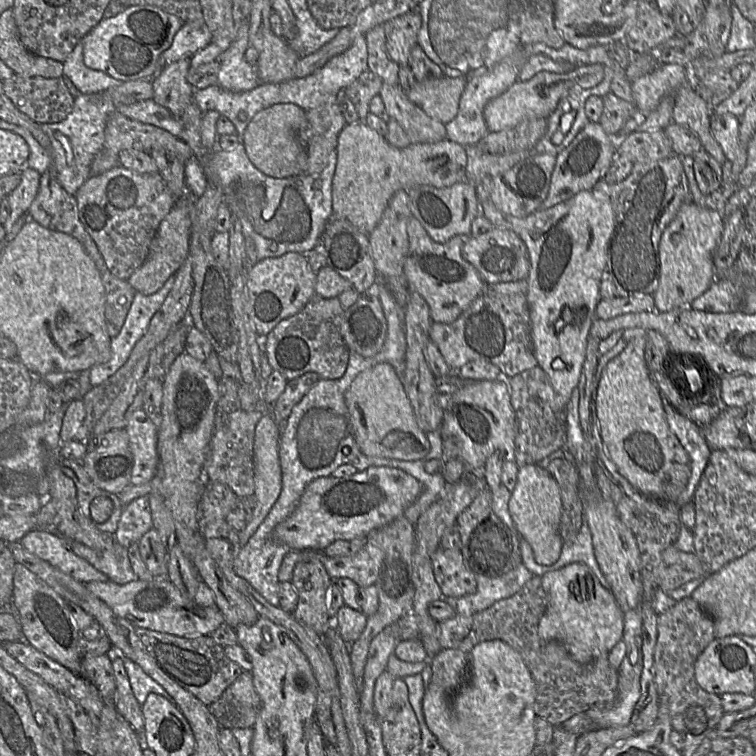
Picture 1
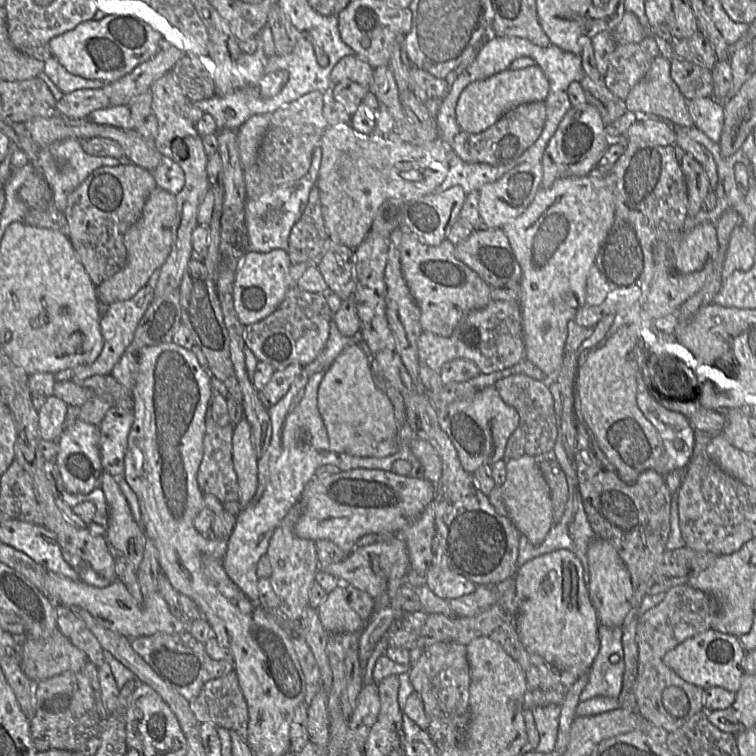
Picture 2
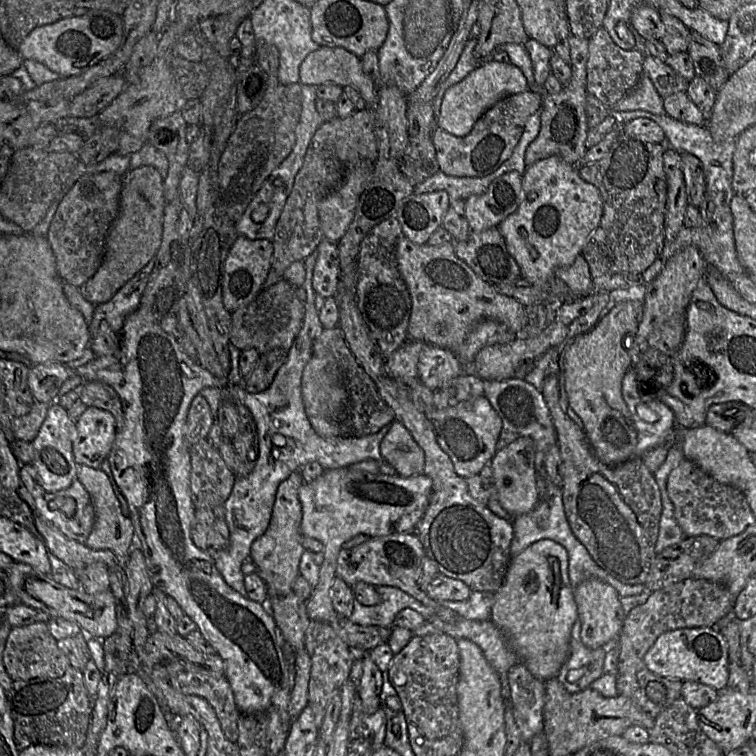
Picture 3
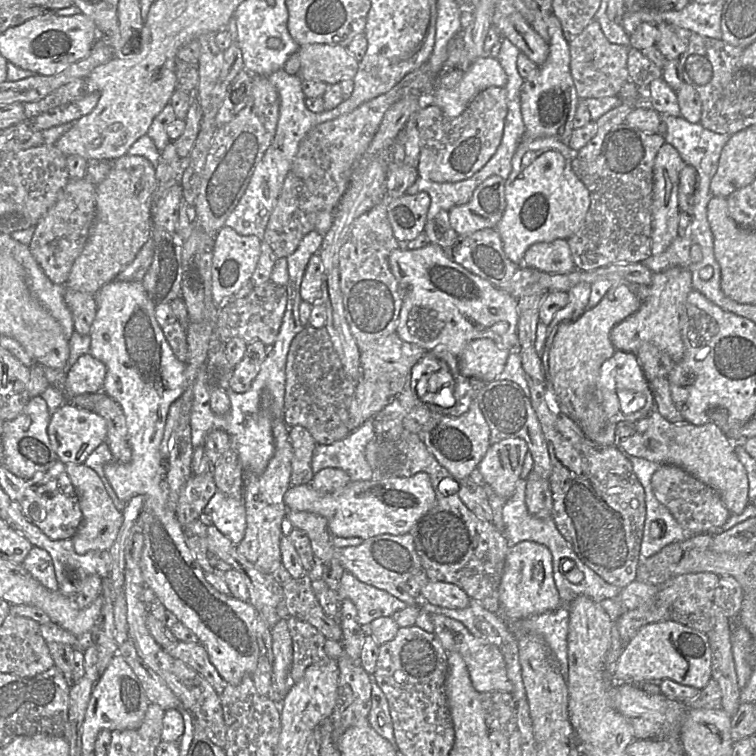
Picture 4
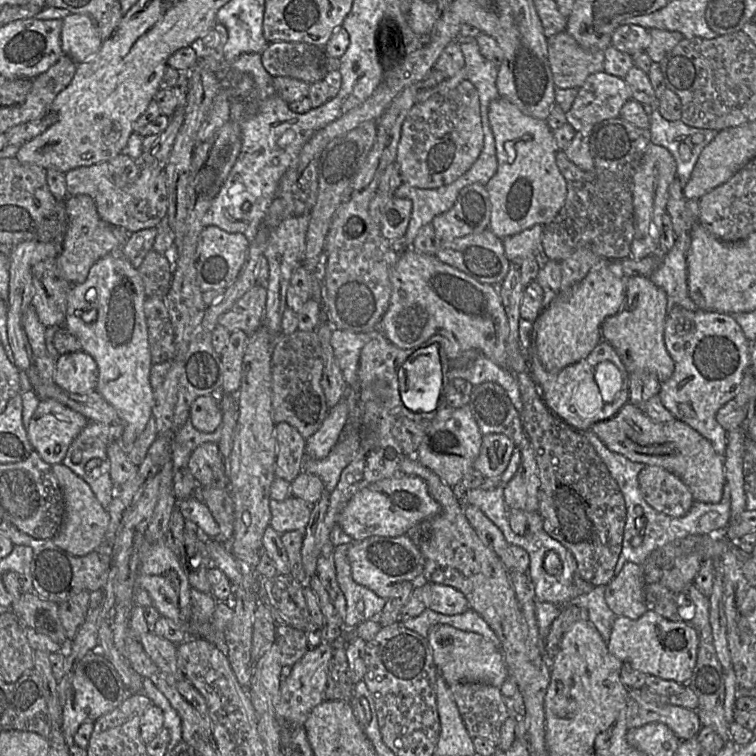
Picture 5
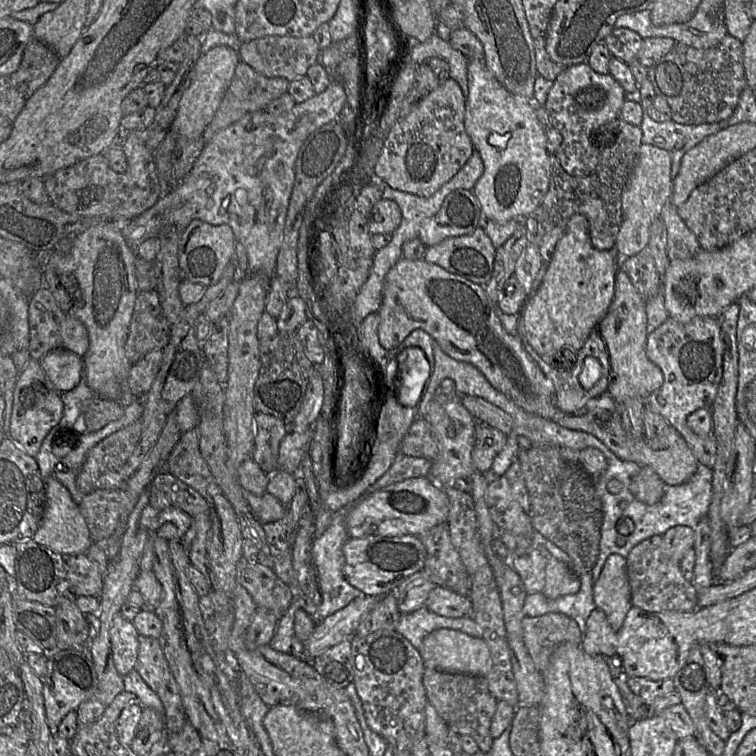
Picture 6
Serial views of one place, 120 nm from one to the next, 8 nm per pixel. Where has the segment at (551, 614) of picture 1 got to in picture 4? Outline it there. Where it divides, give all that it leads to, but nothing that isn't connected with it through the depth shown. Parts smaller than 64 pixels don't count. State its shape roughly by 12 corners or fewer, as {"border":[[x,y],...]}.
{"border":[[544,545],[508,548],[498,598],[509,620],[564,605]]}

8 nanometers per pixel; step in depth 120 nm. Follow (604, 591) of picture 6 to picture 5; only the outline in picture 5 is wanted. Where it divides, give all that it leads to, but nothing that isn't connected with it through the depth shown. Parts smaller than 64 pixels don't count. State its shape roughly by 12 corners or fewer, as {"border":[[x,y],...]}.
{"border":[[626,562],[605,586],[617,616],[649,607],[641,565]]}

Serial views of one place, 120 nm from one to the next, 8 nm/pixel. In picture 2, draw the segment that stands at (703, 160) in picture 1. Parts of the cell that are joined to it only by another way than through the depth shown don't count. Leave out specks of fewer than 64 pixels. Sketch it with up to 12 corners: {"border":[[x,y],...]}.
{"border":[[672,147],[687,187],[687,217],[701,211],[709,179],[700,163]]}

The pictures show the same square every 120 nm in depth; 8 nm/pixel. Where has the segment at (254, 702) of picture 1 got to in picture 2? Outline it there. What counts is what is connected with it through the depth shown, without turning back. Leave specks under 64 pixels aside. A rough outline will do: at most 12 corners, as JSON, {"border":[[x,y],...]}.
{"border":[[234,671],[190,700],[197,720],[247,742],[248,706]]}

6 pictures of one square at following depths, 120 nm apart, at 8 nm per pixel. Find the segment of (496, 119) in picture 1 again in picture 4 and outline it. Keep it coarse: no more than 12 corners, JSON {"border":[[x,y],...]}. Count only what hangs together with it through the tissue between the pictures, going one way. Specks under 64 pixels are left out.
{"border":[[477,58],[433,103],[450,118],[483,90],[505,87],[499,60]]}

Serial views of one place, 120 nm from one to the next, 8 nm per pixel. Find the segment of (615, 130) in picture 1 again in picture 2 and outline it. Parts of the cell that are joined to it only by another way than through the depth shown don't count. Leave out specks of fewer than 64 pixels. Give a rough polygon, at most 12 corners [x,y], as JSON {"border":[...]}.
{"border":[[602,78],[580,81],[587,101],[596,107],[604,125],[627,112]]}

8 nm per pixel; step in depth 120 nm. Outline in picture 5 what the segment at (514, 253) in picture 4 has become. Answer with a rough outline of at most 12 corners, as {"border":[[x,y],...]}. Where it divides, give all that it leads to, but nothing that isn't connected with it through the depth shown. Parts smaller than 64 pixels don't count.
{"border":[[500,97],[485,184],[501,240],[551,222],[567,197],[546,121]]}

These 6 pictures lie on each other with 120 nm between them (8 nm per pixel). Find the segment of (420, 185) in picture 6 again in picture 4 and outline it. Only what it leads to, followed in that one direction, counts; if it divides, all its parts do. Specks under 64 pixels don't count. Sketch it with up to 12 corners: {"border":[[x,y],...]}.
{"border":[[480,92],[450,118],[420,109],[419,177],[473,176],[501,144],[508,94]]}

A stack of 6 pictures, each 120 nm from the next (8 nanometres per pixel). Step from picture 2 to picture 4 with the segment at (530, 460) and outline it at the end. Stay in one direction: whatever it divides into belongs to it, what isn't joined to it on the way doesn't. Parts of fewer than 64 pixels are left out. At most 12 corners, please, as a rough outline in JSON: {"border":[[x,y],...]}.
{"border":[[525,440],[489,446],[477,469],[495,494],[516,491]]}

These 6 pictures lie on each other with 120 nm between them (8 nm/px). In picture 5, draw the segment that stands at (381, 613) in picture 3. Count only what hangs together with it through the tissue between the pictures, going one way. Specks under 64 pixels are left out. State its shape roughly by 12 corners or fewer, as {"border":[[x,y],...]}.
{"border":[[349,544],[331,559],[346,599],[345,626],[376,620],[386,599],[354,581]]}

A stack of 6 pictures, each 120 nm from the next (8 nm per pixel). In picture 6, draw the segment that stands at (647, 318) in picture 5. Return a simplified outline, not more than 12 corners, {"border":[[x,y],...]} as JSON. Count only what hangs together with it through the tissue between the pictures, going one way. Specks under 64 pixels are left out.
{"border":[[620,269],[597,327],[606,344],[606,393],[620,406],[664,383],[646,355],[646,301]]}

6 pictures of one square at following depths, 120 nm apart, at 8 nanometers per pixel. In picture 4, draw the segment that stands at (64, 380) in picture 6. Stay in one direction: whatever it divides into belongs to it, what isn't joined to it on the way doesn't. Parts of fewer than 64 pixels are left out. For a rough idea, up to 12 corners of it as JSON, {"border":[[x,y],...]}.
{"border":[[80,356],[65,373],[69,397],[102,391],[105,365]]}

